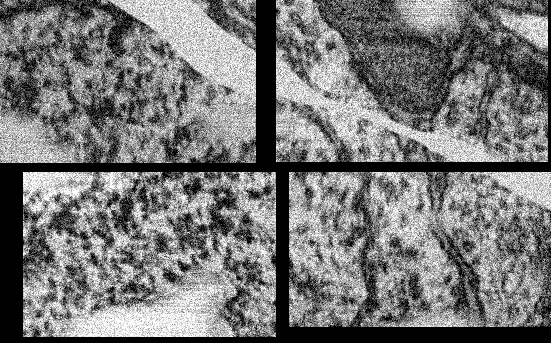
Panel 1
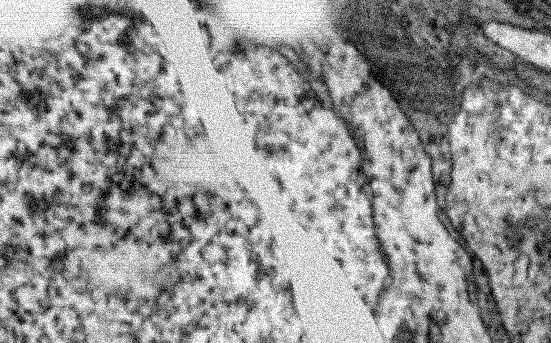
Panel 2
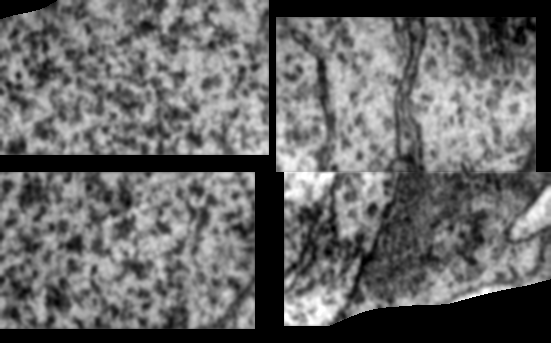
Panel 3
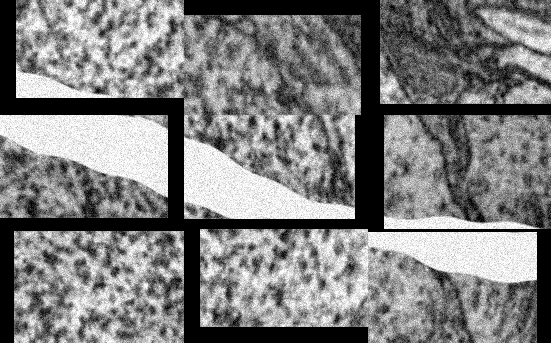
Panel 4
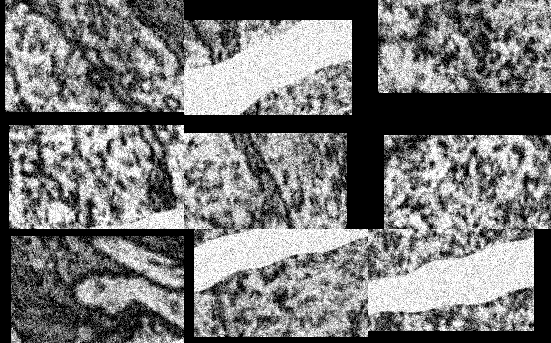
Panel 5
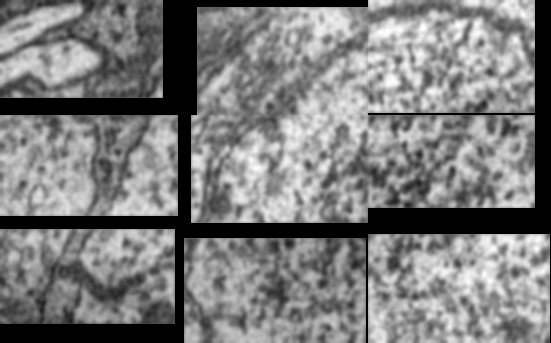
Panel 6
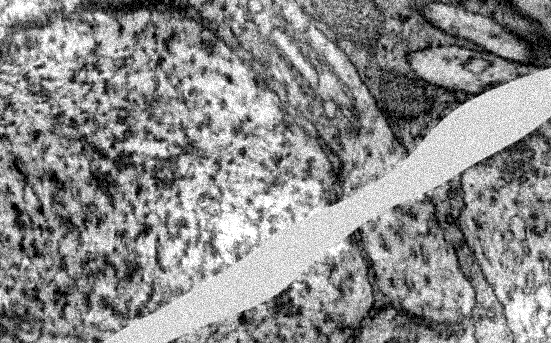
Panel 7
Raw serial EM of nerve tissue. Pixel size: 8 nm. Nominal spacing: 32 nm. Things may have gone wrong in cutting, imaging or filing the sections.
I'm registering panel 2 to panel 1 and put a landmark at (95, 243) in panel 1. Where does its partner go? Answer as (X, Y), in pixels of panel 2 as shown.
(71, 235)

